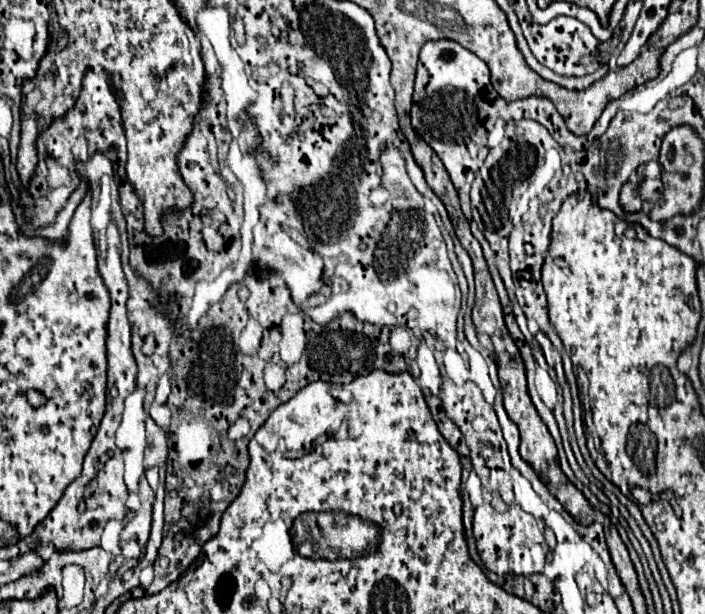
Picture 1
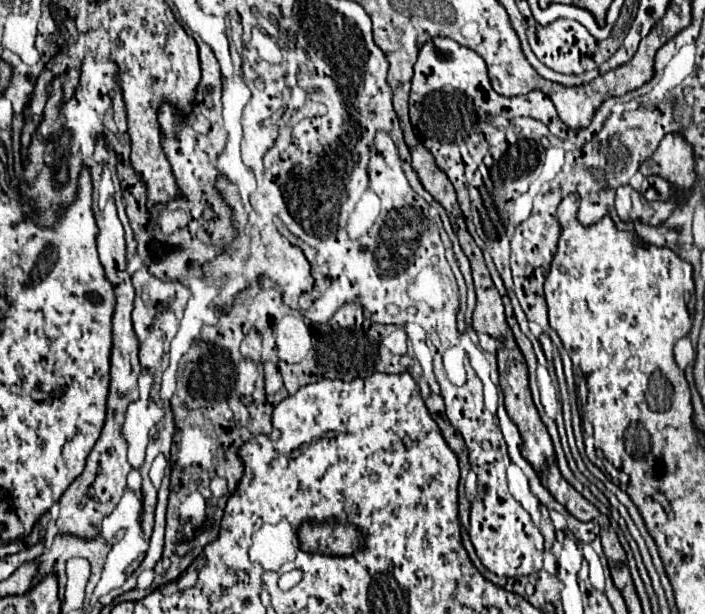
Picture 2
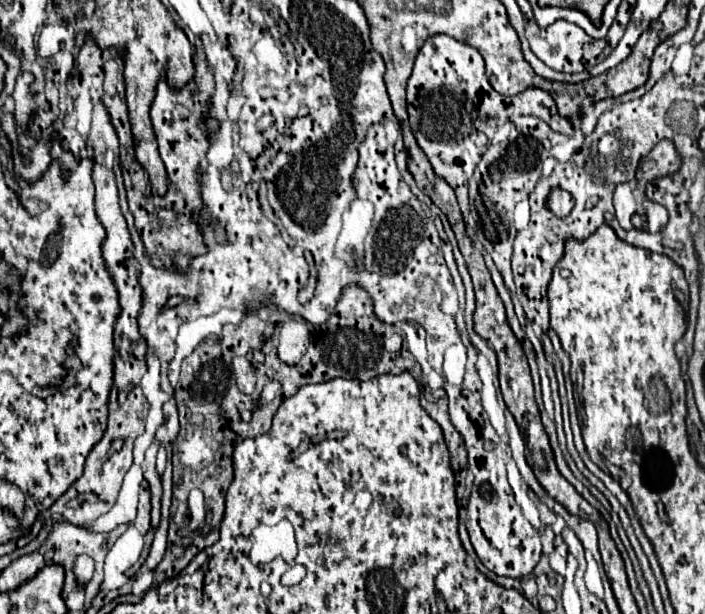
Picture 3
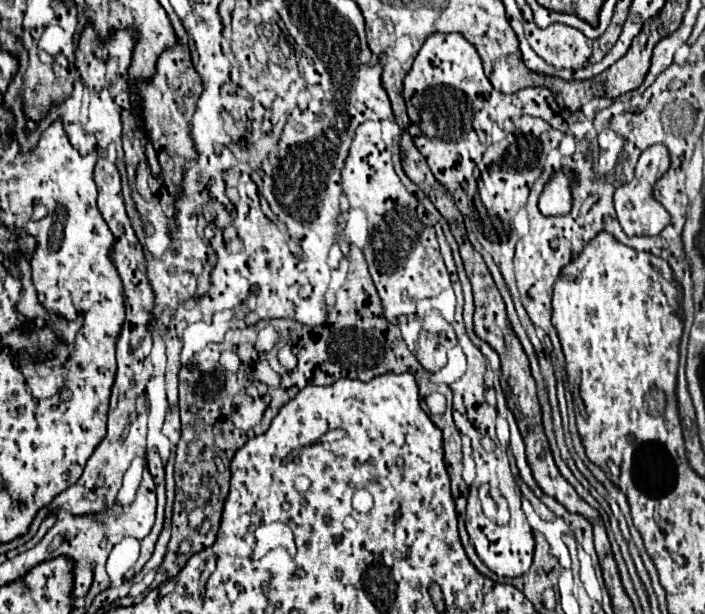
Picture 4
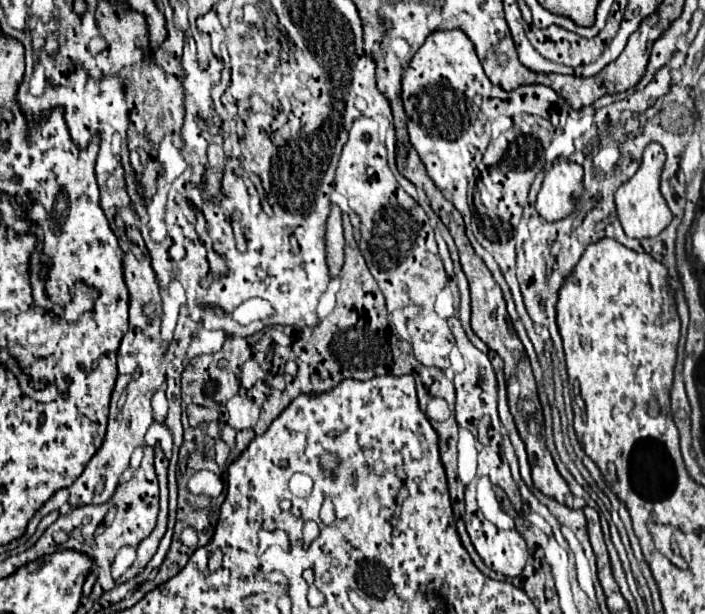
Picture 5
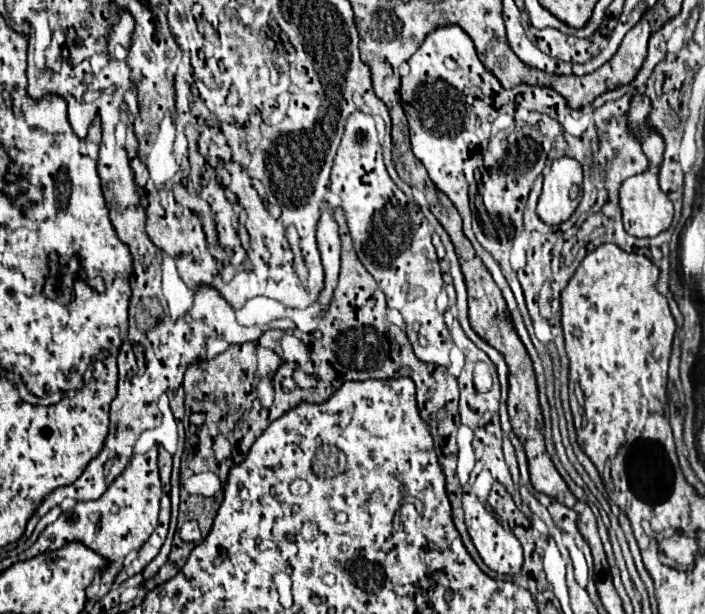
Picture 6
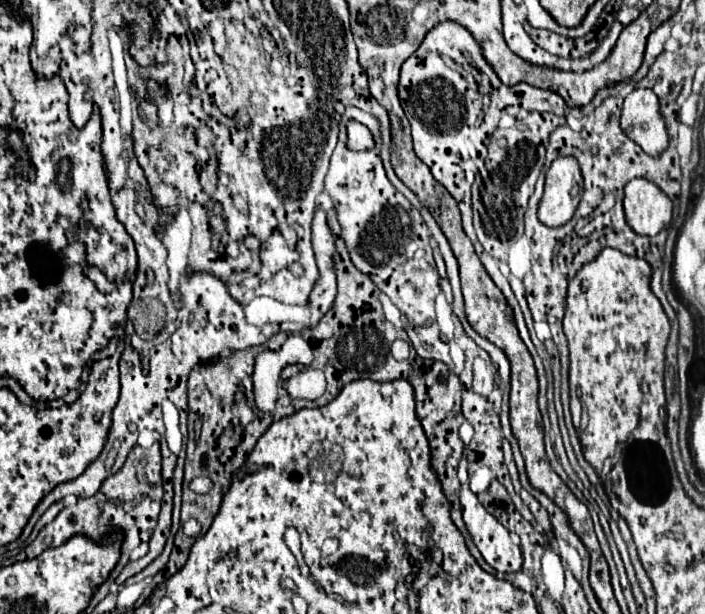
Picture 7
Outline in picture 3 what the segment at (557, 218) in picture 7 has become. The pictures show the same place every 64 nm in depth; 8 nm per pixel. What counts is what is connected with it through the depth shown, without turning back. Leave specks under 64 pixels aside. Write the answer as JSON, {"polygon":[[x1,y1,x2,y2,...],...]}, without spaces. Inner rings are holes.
{"polygon":[[554,190,554,192,550,194,548,208,550,208,556,216,564,218,564,216,568,216,568,214,572,212,574,200,572,200,572,196,570,196,568,192,564,192,564,190]]}

